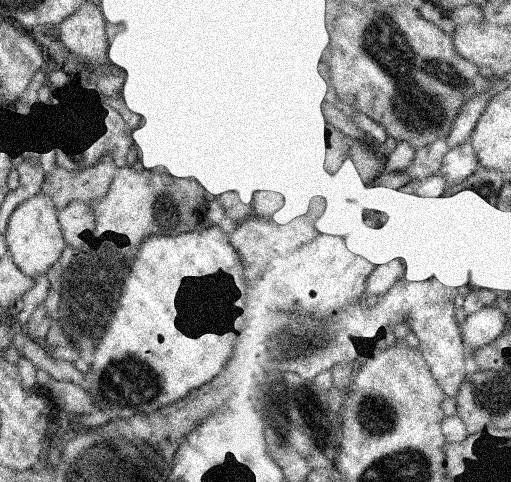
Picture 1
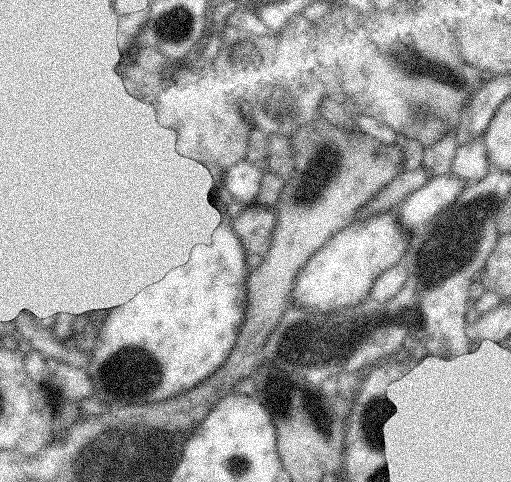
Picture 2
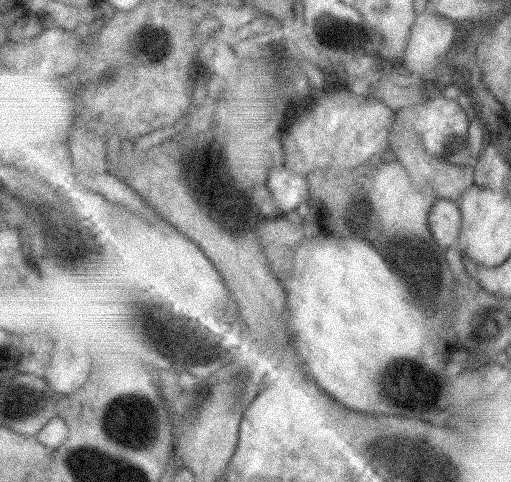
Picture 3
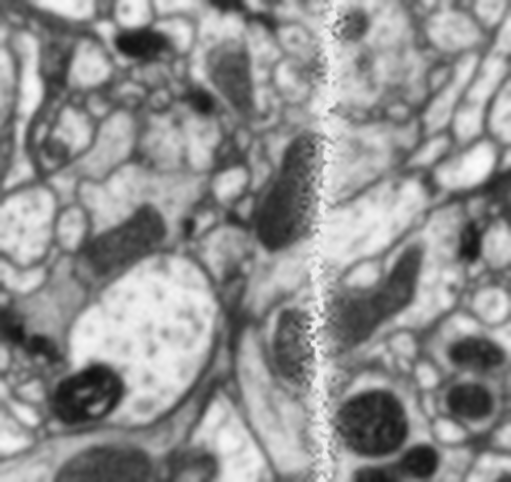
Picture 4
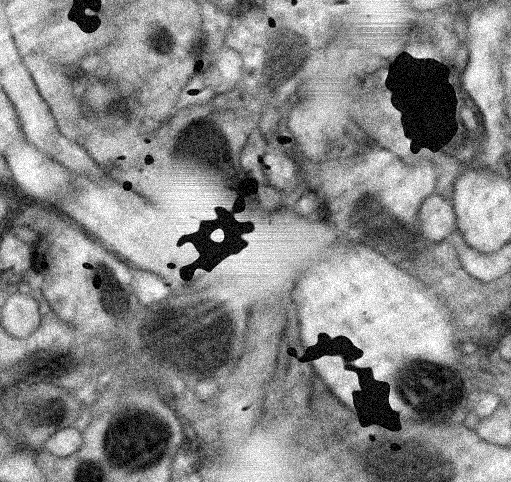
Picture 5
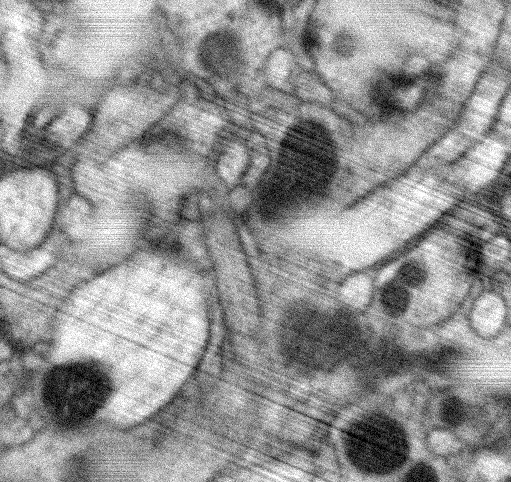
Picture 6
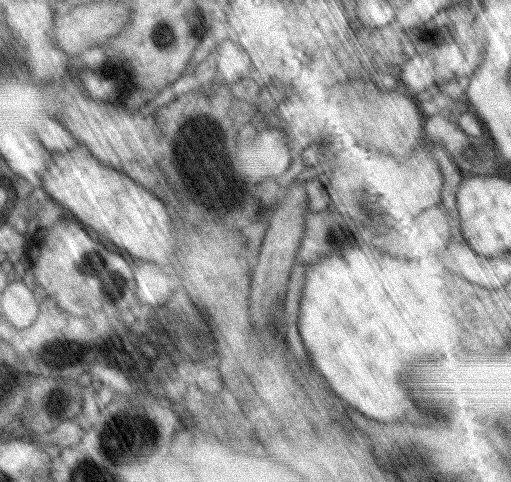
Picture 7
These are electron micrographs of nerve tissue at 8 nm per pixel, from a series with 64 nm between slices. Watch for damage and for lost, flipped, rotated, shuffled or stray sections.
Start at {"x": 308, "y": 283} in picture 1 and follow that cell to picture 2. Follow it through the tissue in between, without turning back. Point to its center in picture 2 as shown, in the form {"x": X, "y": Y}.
{"x": 341, "y": 276}

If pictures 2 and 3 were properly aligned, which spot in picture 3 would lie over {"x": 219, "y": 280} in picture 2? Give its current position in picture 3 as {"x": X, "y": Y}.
{"x": 309, "y": 291}

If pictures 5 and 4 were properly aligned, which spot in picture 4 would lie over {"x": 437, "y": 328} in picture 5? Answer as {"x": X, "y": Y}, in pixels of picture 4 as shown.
{"x": 73, "y": 340}

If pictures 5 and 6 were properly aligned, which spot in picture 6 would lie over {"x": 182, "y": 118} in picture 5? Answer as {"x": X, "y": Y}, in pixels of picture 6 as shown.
{"x": 328, "y": 118}

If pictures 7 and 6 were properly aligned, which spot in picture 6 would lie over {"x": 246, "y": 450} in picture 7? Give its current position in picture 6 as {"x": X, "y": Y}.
{"x": 260, "y": 458}

